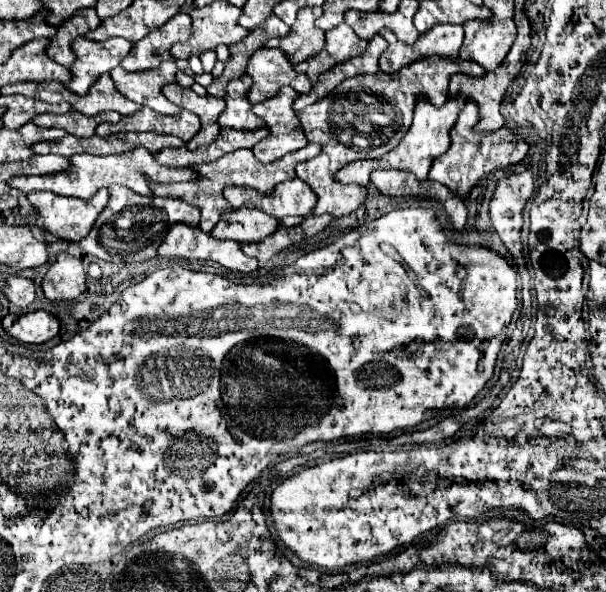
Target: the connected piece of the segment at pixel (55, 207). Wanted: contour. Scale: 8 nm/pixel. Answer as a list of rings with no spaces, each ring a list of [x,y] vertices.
[[[101,188],[89,200],[67,198],[53,192],[31,192],[27,198],[43,216],[45,230],[71,242],[79,242],[89,234],[93,222],[107,206],[109,192],[107,188]]]

